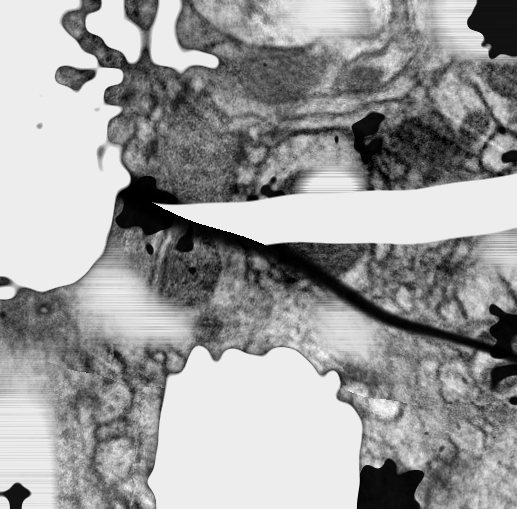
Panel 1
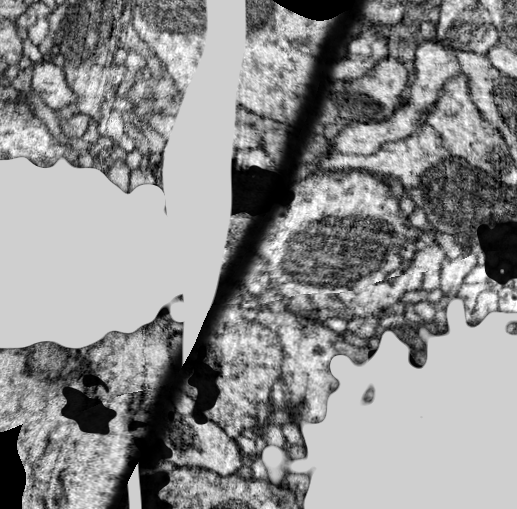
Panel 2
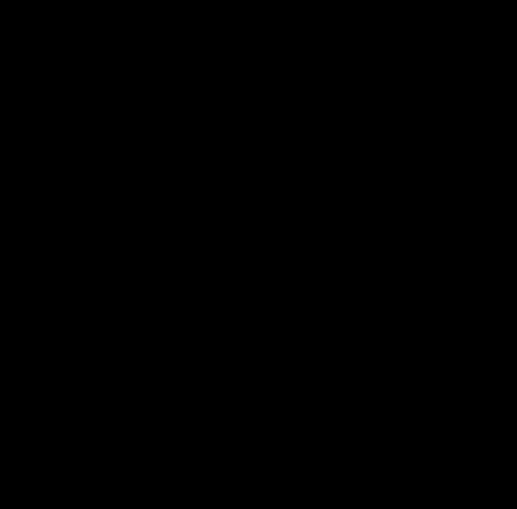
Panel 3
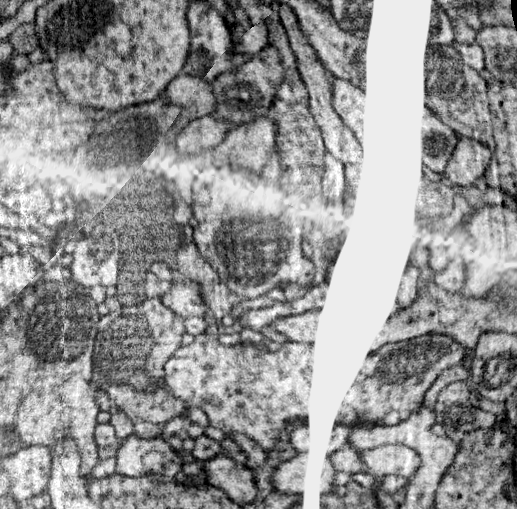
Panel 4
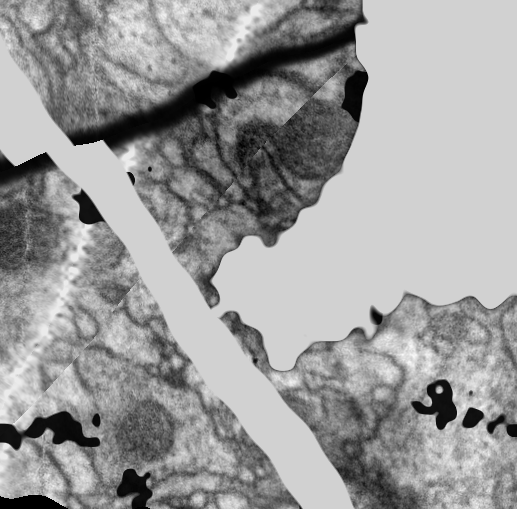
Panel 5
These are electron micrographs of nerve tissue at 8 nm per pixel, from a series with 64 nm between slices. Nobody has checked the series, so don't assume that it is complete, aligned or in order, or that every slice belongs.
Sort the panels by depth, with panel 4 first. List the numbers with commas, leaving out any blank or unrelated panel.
4, 5, 1, 2

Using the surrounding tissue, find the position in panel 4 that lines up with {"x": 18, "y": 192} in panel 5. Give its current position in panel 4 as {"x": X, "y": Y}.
{"x": 52, "y": 268}

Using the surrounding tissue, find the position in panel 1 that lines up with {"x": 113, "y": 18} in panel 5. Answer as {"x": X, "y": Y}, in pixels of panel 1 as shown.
{"x": 144, "y": 9}

